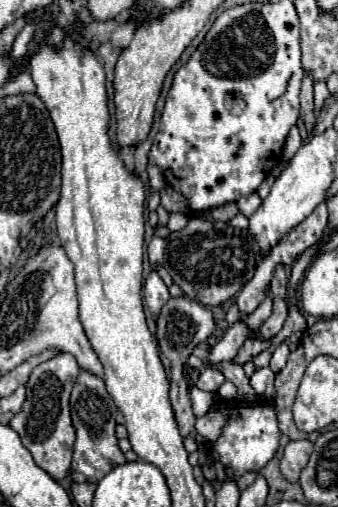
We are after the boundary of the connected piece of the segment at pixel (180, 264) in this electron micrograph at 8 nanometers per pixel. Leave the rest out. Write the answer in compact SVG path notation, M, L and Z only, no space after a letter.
M226 224L222 230L210 228L208 232L194 232L174 238L166 246L162 264L172 276L174 284L182 288L184 296L204 306L220 306L240 292L248 276L254 276L258 254L260 246L248 230L234 230L230 224Z

